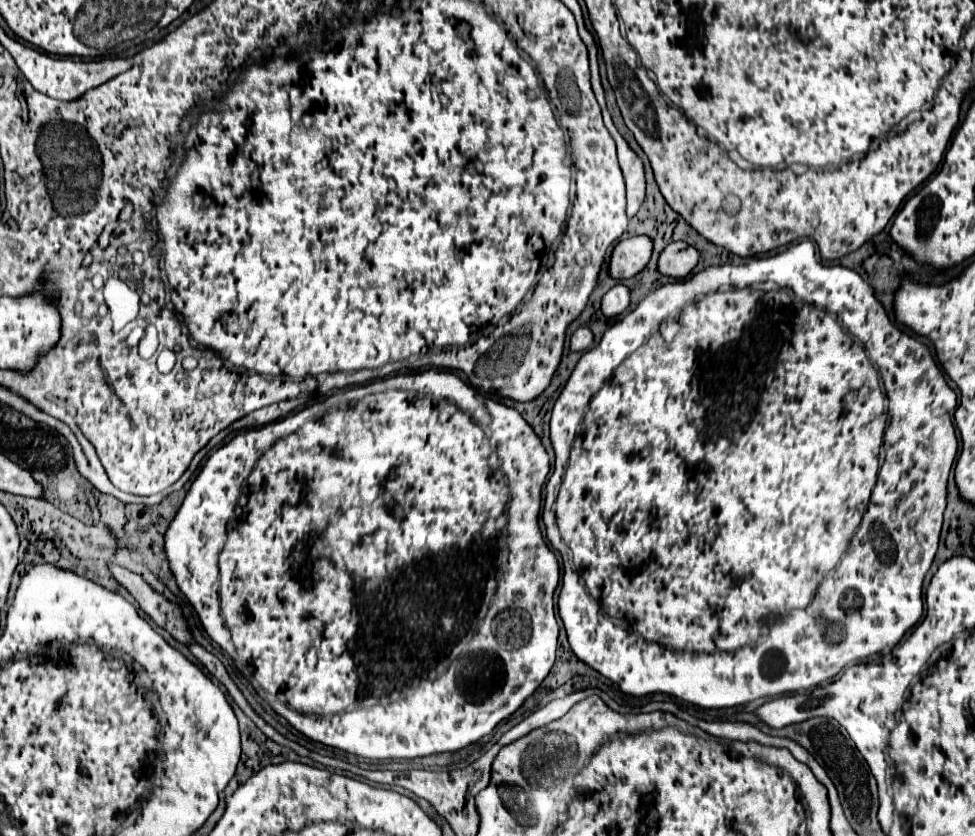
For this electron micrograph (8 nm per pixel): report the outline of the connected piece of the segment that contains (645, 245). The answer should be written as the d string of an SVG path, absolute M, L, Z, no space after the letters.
M630 236L620 240L610 258L610 276L616 280L626 280L636 276L646 268L654 250L650 236Z

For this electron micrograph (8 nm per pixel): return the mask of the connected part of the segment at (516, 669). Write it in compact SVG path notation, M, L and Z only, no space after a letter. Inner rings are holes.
M427 368L415 373L398 373L395 376L372 381L366 386L356 386L344 392L336 392L334 396L329 395L326 400L319 401L318 404L312 404L296 414L290 414L282 420L266 424L264 428L246 430L234 436L226 446L216 450L208 458L208 462L204 464L196 480L192 482L188 496L184 498L176 518L166 530L166 536L164 536L166 554L170 560L170 570L174 572L180 590L184 592L188 602L194 606L210 638L228 652L244 674L252 676L250 680L262 686L266 694L264 700L268 700L268 704L304 736L316 742L346 750L350 754L376 758L376 760L416 758L416 756L430 756L440 752L454 752L454 750L466 748L472 742L478 742L482 736L490 734L492 728L502 718L518 710L522 702L548 676L552 664L555 663L558 622L554 609L554 590L558 586L560 568L554 552L552 556L548 554L546 550L548 546L538 526L540 500L542 500L542 490L548 470L550 470L550 462L548 462L546 450L542 448L540 438L514 408L508 408L488 398L480 398L472 385L454 376L454 373L449 370L439 371ZM504 472L506 472L508 488L502 484ZM504 528L506 528L506 562L502 564L502 576L500 576L500 556L504 556L504 536L502 536ZM388 556L390 556L390 562L398 562L398 564L388 566ZM496 556L498 556L500 580L496 576ZM400 558L404 558L404 588L380 588L382 584L380 576L384 574L386 574L384 578L386 586L392 580L402 584ZM362 692L372 695L364 696L363 704L358 704L362 698Z

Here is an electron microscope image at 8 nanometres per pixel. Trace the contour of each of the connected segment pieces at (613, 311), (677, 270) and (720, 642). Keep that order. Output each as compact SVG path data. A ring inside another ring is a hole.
M616 284L602 298L602 312L606 316L618 316L628 308L628 304L630 304L630 288L624 284Z
M672 242L660 254L658 270L660 274L666 276L684 278L694 270L698 260L700 260L700 252L696 252L696 248L688 246L686 242Z
M811 240L792 244L788 250L774 256L753 257L748 264L710 266L688 280L676 280L660 286L632 312L608 328L602 342L580 358L551 412L550 439L556 459L554 472L545 487L546 499L541 518L548 541L564 558L558 612L574 654L602 676L616 682L626 694L646 696L652 692L664 692L702 708L728 708L764 696L784 696L812 690L822 682L836 678L848 664L852 666L876 654L890 652L924 612L922 582L938 548L942 514L946 508L946 482L958 452L958 440L952 426L954 408L956 394L940 374L930 350L922 342L916 342L912 336L900 332L890 322L882 304L874 298L872 288L854 270L820 264ZM736 284L750 286L736 292ZM730 360L736 360L736 372L726 372ZM880 378L884 380L886 398L890 398L888 414L884 412ZM696 388L704 388L704 402L702 394L696 394ZM888 422L902 422L902 448L894 448L894 444L888 446L884 466L878 472L878 450L884 444L884 430L888 430ZM558 485L560 490L556 498ZM632 510L636 510L636 540L644 540L640 542L642 550L638 556L628 552ZM569 548L574 552L574 564L580 574L572 568L570 556L567 556ZM760 612L776 612L776 620L760 620Z

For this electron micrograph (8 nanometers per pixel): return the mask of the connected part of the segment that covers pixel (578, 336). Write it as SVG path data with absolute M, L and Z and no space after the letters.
M578 328L570 338L570 348L576 352L588 350L592 344L594 344L594 334L590 328Z

